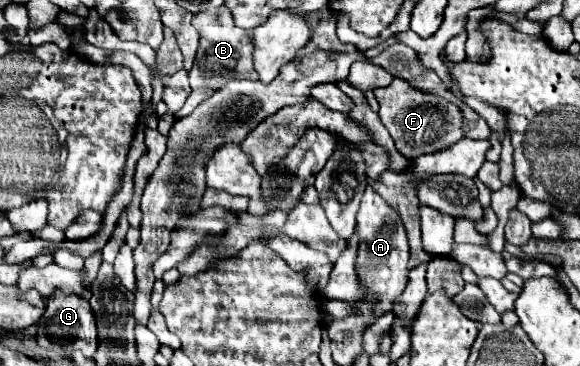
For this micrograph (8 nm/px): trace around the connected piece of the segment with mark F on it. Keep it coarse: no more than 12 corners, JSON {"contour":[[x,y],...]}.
{"contour":[[410,82],[374,90],[406,158],[464,138],[460,108],[436,108]]}

